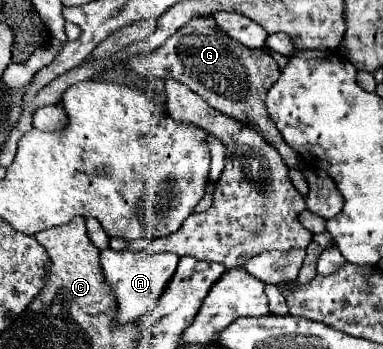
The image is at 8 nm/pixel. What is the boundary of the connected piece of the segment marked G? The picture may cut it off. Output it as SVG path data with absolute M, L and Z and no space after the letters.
M195 16L195 20L187 22L167 42L163 42L161 48L131 56L131 60L125 60L125 66L145 78L175 78L177 82L189 86L211 108L259 130L261 136L279 150L289 168L299 166L299 154L277 132L275 122L269 118L265 108L267 90L275 84L281 72L277 62L265 48L253 50L237 40L231 40L231 36L227 36L211 16Z

